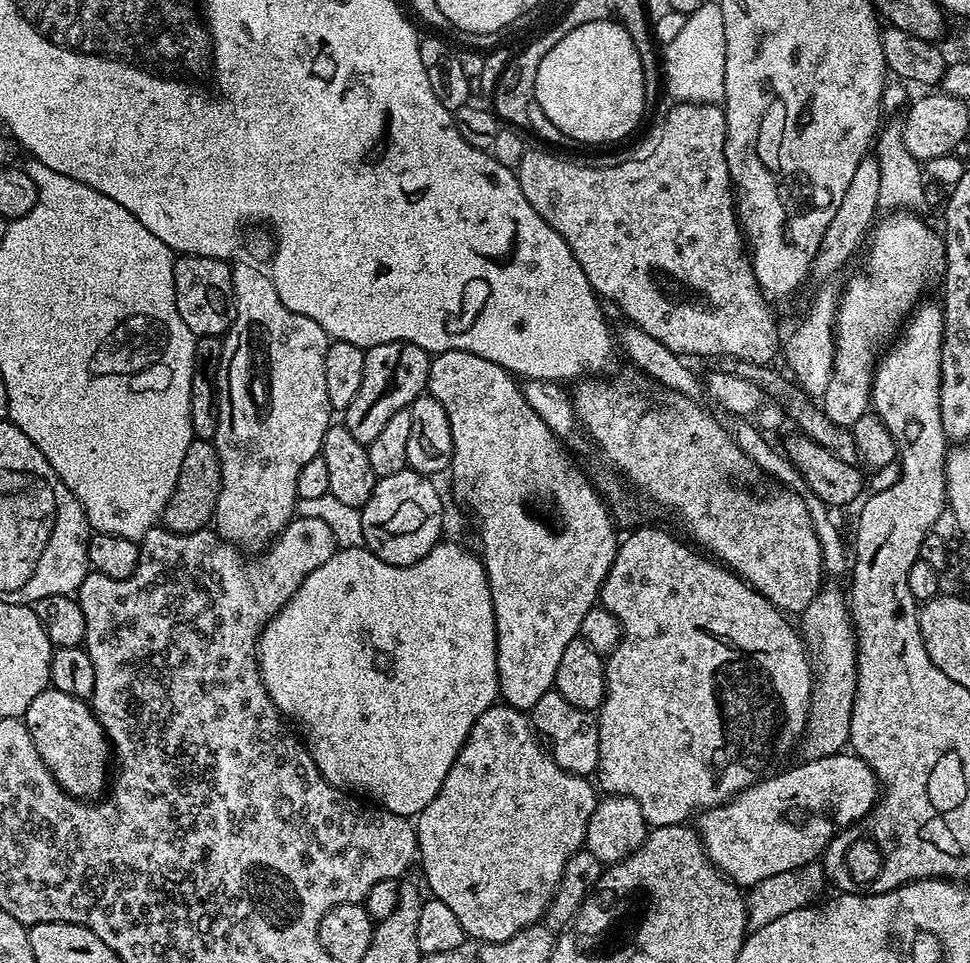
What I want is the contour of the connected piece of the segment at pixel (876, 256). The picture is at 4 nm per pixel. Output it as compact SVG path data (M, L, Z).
M892 210L885 215L888 216L885 220L877 219L874 224L876 233L873 234L872 241L870 236L863 249L864 261L861 262L860 269L842 284L840 303L836 306L836 357L826 393L826 413L829 419L846 429L851 429L858 418L869 411L872 377L881 351L880 343L887 336L897 335L898 326L903 325L909 313L921 303L920 295L927 290L928 283L944 271L944 241L941 233L937 229L935 232L928 228L927 222L919 220L915 215L917 213L912 210Z

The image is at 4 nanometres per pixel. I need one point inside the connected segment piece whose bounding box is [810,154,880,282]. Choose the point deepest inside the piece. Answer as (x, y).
(857, 211)

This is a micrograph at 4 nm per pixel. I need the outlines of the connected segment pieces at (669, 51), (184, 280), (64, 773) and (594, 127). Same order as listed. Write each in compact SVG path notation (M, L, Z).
M701 2L694 14L683 17L680 29L672 36L672 41L662 48L662 80L676 102L690 104L714 104L724 99L726 82L726 26L722 22L722 10L719 3Z
M177 255L175 261L174 298L182 322L190 326L197 338L223 337L232 324L232 264L209 256Z
M49 686L34 698L34 702L30 702L22 719L44 767L52 771L52 777L60 783L61 790L85 802L103 797L100 795L108 780L110 741L95 712L85 701Z
M591 20L574 30L570 30L570 34L566 34L566 38L562 38L562 42L558 42L558 46L550 46L546 58L542 58L542 66L538 66L535 107L540 108L542 114L546 114L546 118L550 118L550 122L554 122L554 126L558 126L558 130L562 130L562 134L569 136L577 145L612 144L615 140L626 139L639 126L640 119L644 116L644 103L646 103L644 71L642 70L642 62L640 61L640 52L634 46L630 34L622 25L616 23L615 20Z

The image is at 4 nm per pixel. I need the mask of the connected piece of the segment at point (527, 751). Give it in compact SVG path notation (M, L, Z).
M500 702L486 709L478 718L478 722L474 722L462 750L458 750L458 754L450 766L450 774L446 774L446 778L442 782L442 790L438 790L438 794L434 794L434 802L430 802L430 806L426 806L426 810L422 810L414 820L418 860L419 863L424 863L425 881L423 880L423 883L426 888L426 883L428 883L428 888L432 891L429 893L435 899L446 902L446 906L450 906L451 912L458 914L458 922L462 922L462 930L471 939L473 936L476 942L486 944L506 942L510 938L514 938L514 934L518 934L523 928L530 928L534 924L541 923L542 917L548 911L548 903L552 901L553 894L560 887L566 862L575 852L584 848L586 826L590 822L590 814L594 814L598 799L597 789L595 787L592 789L588 783L589 781L585 777L570 774L552 761L551 756L542 747L529 717L521 709L510 708L507 704Z

